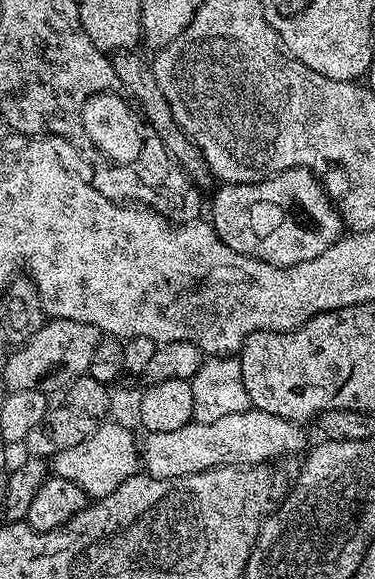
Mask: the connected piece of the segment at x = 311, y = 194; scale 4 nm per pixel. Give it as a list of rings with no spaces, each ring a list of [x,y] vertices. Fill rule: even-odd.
[[[303,166],[273,174],[271,178],[264,178],[260,182],[235,182],[217,188],[219,190],[214,194],[214,203],[208,206],[209,221],[218,233],[219,240],[244,256],[264,260],[273,266],[295,266],[320,256],[320,252],[328,252],[328,248],[332,248],[332,244],[343,237],[342,215],[327,197],[318,178]]]

